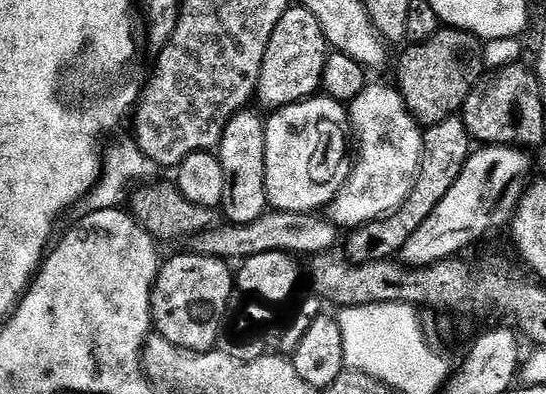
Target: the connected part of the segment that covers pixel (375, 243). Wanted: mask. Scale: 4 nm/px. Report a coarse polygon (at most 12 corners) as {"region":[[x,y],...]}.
{"region":[[462,117],[423,130],[419,177],[395,213],[350,231],[355,264],[394,259],[457,184]]}

